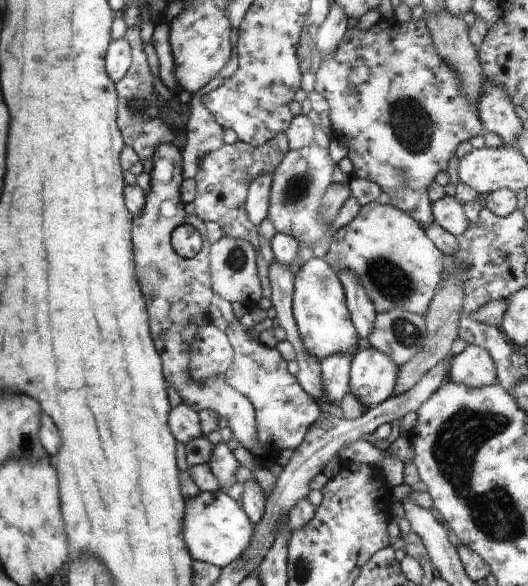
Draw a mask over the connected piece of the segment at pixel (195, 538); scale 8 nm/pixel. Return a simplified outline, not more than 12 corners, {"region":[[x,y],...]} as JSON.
{"region":[[223,490],[186,502],[191,557],[220,569],[240,560],[254,523]]}

